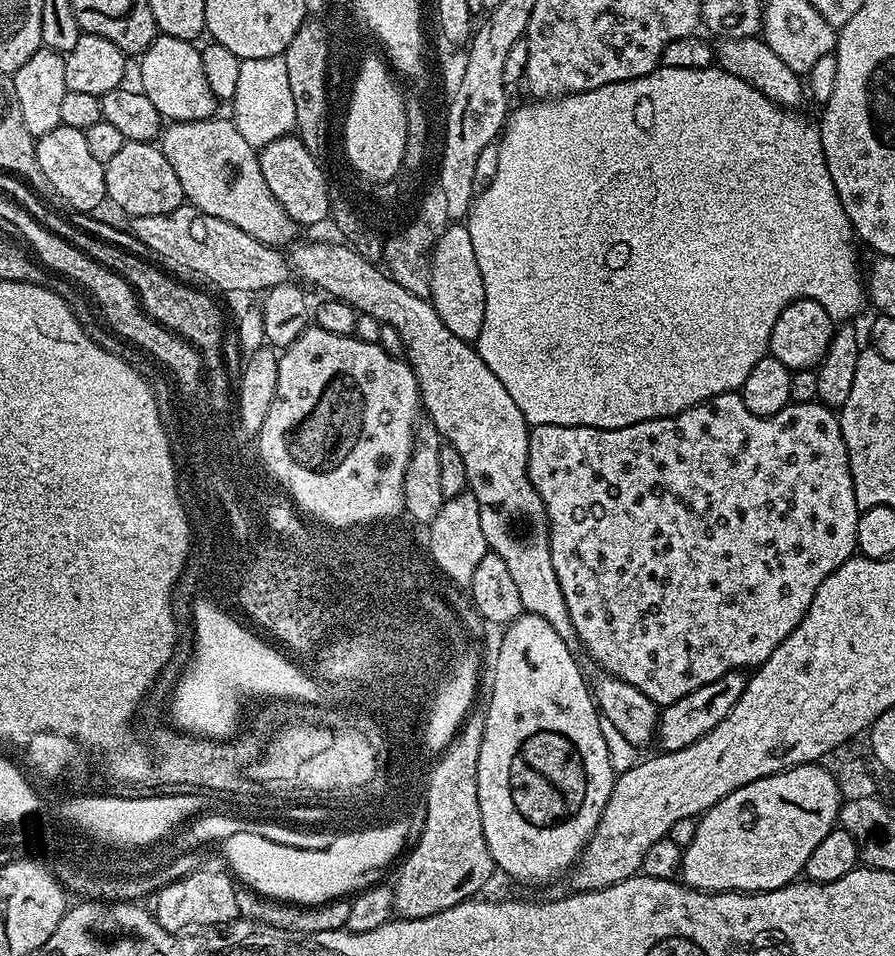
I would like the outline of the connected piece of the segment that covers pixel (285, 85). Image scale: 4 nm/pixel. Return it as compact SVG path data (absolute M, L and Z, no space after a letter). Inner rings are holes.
M283 56L274 58L250 58L240 61L238 90L230 101L231 119L238 126L238 134L259 150L278 138L289 135L295 129L293 95L290 94L289 75Z

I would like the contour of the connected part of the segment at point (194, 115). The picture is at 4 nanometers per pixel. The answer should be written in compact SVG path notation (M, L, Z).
M157 35L156 41L139 57L139 91L154 102L161 117L168 122L194 122L211 120L217 115L218 101L214 90L206 83L206 74L202 71L200 48L191 40Z

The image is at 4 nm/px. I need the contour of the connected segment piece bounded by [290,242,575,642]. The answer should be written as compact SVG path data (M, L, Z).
M300 244L291 245L291 267L316 288L324 291L325 297L346 302L357 313L378 318L381 325L398 330L398 338L402 345L403 355L411 366L418 382L420 402L423 411L428 412L427 419L438 430L441 441L449 444L462 458L466 465L466 478L472 496L478 502L478 518L482 518L482 534L488 547L510 570L514 578L514 586L518 586L518 598L522 602L524 612L542 618L558 630L562 639L573 641L575 632L569 622L569 614L565 608L562 592L558 586L558 576L554 574L554 564L550 558L548 534L548 516L545 514L544 503L538 498L528 477L528 420L518 410L514 398L506 394L506 386L494 378L494 373L486 362L476 353L469 341L458 338L458 334L450 334L446 330L446 322L438 318L438 310L434 310L431 299L410 294L410 290L402 290L398 282L394 282L387 271L375 268L364 257L363 251L340 244Z

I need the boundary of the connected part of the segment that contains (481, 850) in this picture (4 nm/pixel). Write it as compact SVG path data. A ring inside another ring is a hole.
M469 715L427 773L426 791L422 796L424 825L420 828L420 837L412 853L408 852L399 861L396 881L390 884L390 904L397 917L406 920L426 918L464 900L479 897L494 873L492 855L482 830L476 781L483 733L484 716Z

